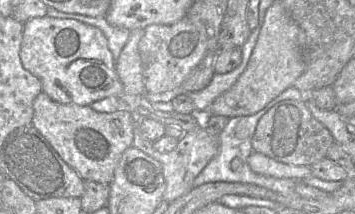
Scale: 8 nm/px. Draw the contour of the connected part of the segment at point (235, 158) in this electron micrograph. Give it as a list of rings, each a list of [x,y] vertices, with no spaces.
[[[290,87],[280,93],[256,114],[251,116],[238,116],[229,119],[225,128],[219,133],[219,149],[217,154],[194,179],[193,188],[207,183],[228,182],[254,184],[281,194],[295,193],[295,186],[298,182],[297,180],[289,178],[274,178],[256,174],[250,169],[247,163],[249,156],[254,152],[252,147],[252,138],[255,133],[258,121],[270,108],[283,100],[303,101],[306,100],[306,97],[305,93],[302,91],[296,89],[295,87]]]

